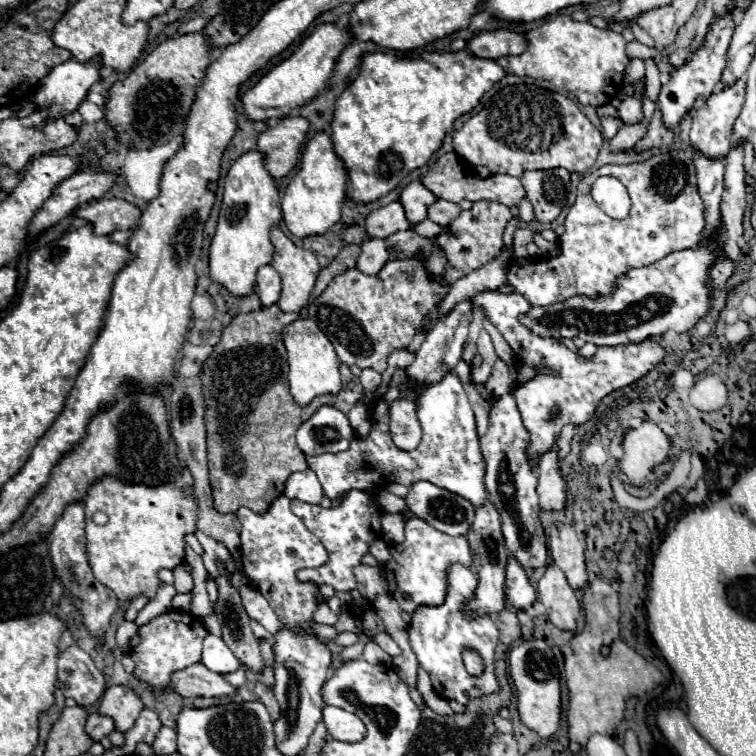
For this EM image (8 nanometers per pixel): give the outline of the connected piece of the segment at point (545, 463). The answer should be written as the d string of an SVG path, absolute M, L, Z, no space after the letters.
M556 445L540 455L538 461L538 497L542 511L562 511L568 501L566 479L560 469Z

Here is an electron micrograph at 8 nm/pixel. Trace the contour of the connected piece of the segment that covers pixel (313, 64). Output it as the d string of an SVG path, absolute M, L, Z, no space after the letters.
M334 23L318 25L288 59L274 65L266 75L258 79L254 87L250 87L242 95L242 107L246 117L250 121L282 119L294 107L310 103L322 89L328 87L336 61L346 45L348 45L348 35L344 35L344 27L336 27Z

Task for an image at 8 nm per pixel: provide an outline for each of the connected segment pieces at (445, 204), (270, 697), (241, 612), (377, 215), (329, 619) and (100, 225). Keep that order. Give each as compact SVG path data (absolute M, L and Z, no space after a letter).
M438 199L432 207L428 207L428 219L432 219L438 225L450 225L460 211L462 209L460 209L458 203L452 203L452 201L446 201L446 199Z
M256 683L254 691L256 691L258 699L260 699L260 701L262 701L264 705L266 705L266 709L268 709L268 713L270 713L272 721L276 721L276 715L280 715L280 707L278 707L278 703L276 703L276 697L274 697L272 689L270 689L268 685L262 685L262 683Z
M220 563L218 569L220 575L216 577L216 585L218 585L216 615L224 631L222 639L244 667L248 667L250 671L262 671L264 661L260 657L260 645L258 639L252 635L250 617L242 605L242 597L238 589L230 583L232 573L226 571Z
M394 201L386 207L372 211L366 219L366 229L370 237L388 237L400 229L414 229L416 225L406 219L404 207L400 201Z
M320 603L320 605L316 607L312 619L314 619L316 623L322 623L322 625L334 625L336 619L338 619L338 615L334 615L334 613L328 609L326 603Z
M96 199L78 209L78 217L94 225L96 235L108 235L118 229L136 229L142 209L124 199Z

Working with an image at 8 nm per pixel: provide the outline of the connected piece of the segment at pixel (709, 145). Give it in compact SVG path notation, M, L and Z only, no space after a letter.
M740 79L740 83L734 83L732 87L728 87L724 91L714 91L714 95L708 99L708 105L704 109L696 111L696 115L692 119L690 147L694 151L700 151L708 159L726 159L726 155L730 151L732 127L742 111L742 105L744 105L744 81L742 79Z

